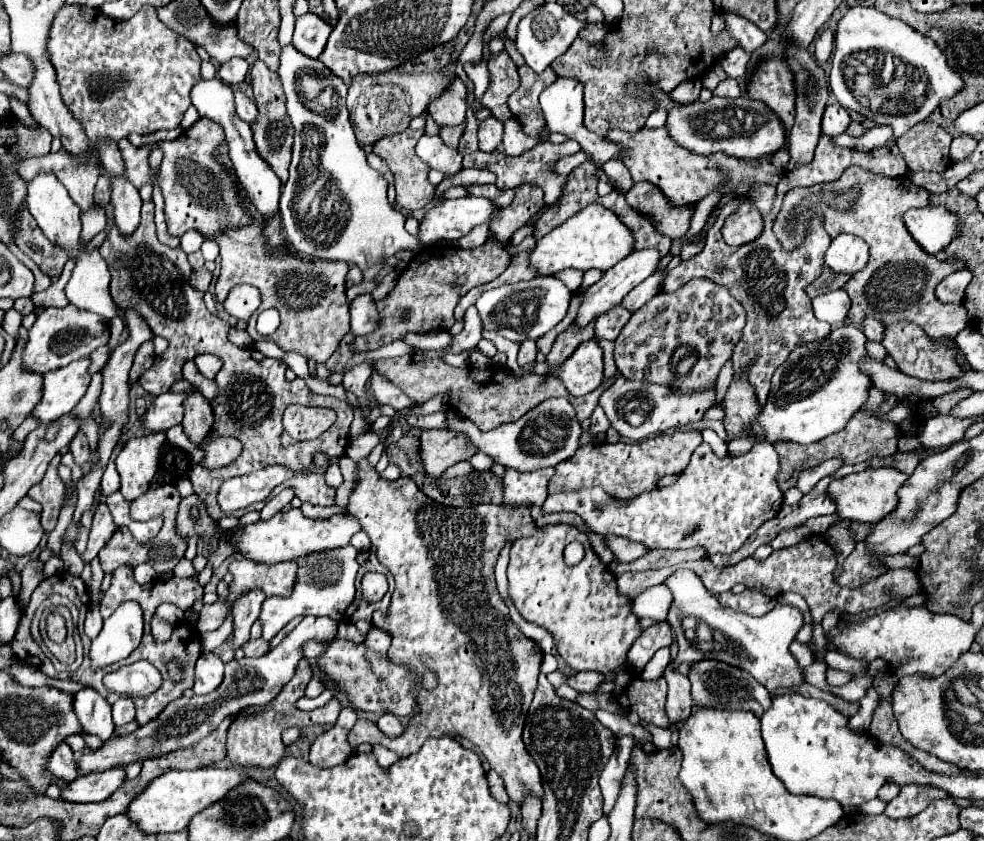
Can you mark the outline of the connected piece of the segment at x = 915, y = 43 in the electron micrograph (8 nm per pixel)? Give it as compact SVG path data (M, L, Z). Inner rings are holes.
M849 7L845 11L845 15L839 19L837 23L837 31L835 31L835 51L831 55L831 75L829 75L829 83L831 89L837 97L837 101L847 109L847 111L855 111L855 113L863 113L867 119L871 119L875 125L891 125L895 127L911 127L915 123L919 123L921 119L925 119L931 111L935 111L939 107L939 103L943 99L949 99L951 95L955 95L957 91L961 91L963 81L959 79L959 75L955 75L955 71L951 71L951 67L947 67L945 55L935 47L935 43L931 43L931 39L919 35L913 27L909 27L907 23L899 21L899 19L891 19L887 15L883 15L881 11L873 9L873 7ZM871 49L879 49L879 51L887 51L895 57L899 57L905 65L913 65L917 69L921 69L927 77L929 77L929 85L931 85L931 95L925 95L925 103L917 107L917 111L905 111L905 113L881 113L881 111L873 111L869 107L863 107L851 93L851 89L847 87L847 79L845 79L845 61L851 53L859 53L859 51L871 51Z

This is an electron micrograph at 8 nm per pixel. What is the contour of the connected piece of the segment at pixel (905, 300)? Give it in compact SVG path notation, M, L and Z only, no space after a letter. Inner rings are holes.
M849 167L837 181L831 183L805 187L800 190L789 191L783 200L782 208L773 225L773 233L779 239L783 251L793 251L799 245L803 245L803 237L807 233L809 219L817 213L823 215L823 227L829 233L829 237L837 237L841 233L859 235L871 249L869 263L863 271L855 273L843 289L849 293L853 305L849 309L849 319L861 327L865 317L875 317L883 325L909 321L919 325L929 337L955 337L961 329L967 327L967 311L963 311L963 303L941 303L933 291L935 287L953 271L959 269L959 263L947 263L937 261L933 255L923 251L919 245L915 245L915 239L909 235L903 221L904 214L912 208L922 208L928 205L929 193L923 187L915 186L907 177L899 179L887 179L877 177L873 173L867 173L859 167ZM849 187L861 189L861 199L857 201L857 207L849 213L839 213L831 207L813 207L811 211L805 211L797 221L797 231L793 237L783 235L785 219L795 207L807 195L820 190L841 191ZM803 194L803 195L801 195ZM803 196L803 197L801 197Z

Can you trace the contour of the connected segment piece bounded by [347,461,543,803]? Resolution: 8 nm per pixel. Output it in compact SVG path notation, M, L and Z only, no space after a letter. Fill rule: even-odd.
M361 461L359 481L349 497L347 511L355 515L355 519L361 523L361 529L369 535L371 543L377 549L375 551L377 559L389 569L389 573L395 579L395 591L391 597L391 605L385 613L385 619L375 619L373 613L371 623L377 629L383 629L385 633L391 635L391 647L387 653L389 659L395 665L403 663L403 667L419 675L419 689L417 689L419 713L415 713L409 719L405 731L397 737L387 737L379 731L375 723L367 719L357 719L357 723L349 733L349 745L355 749L359 743L367 741L371 745L383 745L395 751L399 757L407 757L415 753L429 737L445 733L465 737L479 747L479 751L489 761L491 769L501 775L501 779L505 781L505 789L513 801L521 803L523 791L533 791L535 795L541 797L539 769L531 759L531 755L525 751L525 745L521 741L521 729L529 703L533 699L533 689L537 683L543 651L537 645L537 641L525 637L513 625L507 607L495 589L495 577L493 577L495 561L501 549L505 547L507 539L515 541L521 537L535 535L537 525L529 515L529 507L523 505L505 507L493 503L483 503L477 507L445 507L429 499L425 493L421 493L413 483L413 479L409 477L399 477L397 481L381 479L379 473L373 467L369 467L367 461ZM425 669L435 673L437 677L435 689L423 687L421 679Z

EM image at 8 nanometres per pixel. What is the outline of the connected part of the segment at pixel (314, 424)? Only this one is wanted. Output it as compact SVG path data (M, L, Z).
M289 405L283 413L283 427L293 439L315 439L335 423L335 411L323 407Z

